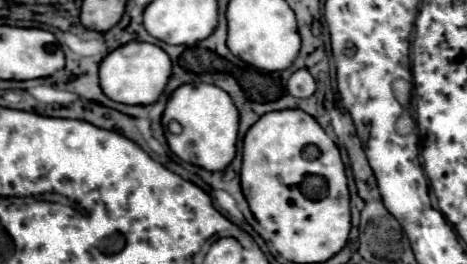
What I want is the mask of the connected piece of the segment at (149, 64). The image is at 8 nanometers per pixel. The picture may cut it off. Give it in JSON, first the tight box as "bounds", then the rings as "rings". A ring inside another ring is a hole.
{"bounds":[100,41,170,105],"rings":[[[130,41],[112,53],[108,53],[102,63],[100,63],[100,87],[106,97],[118,103],[126,105],[150,105],[154,103],[170,77],[170,57],[152,43],[140,43],[140,41]]]}

